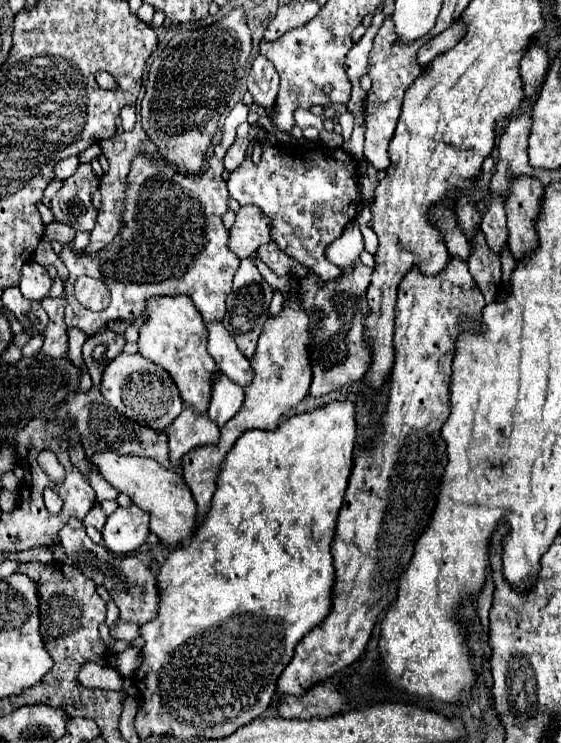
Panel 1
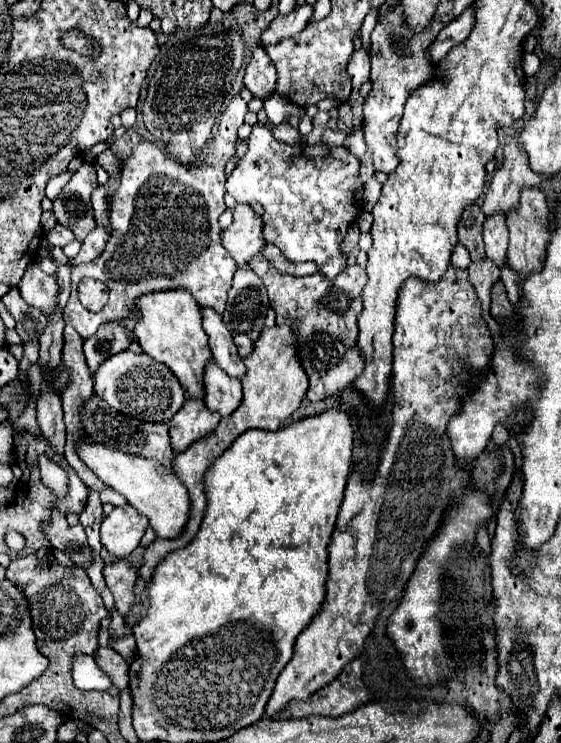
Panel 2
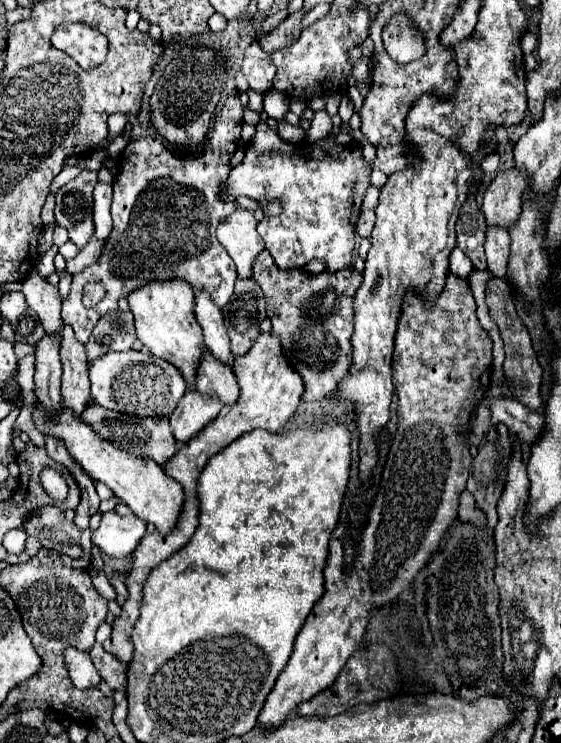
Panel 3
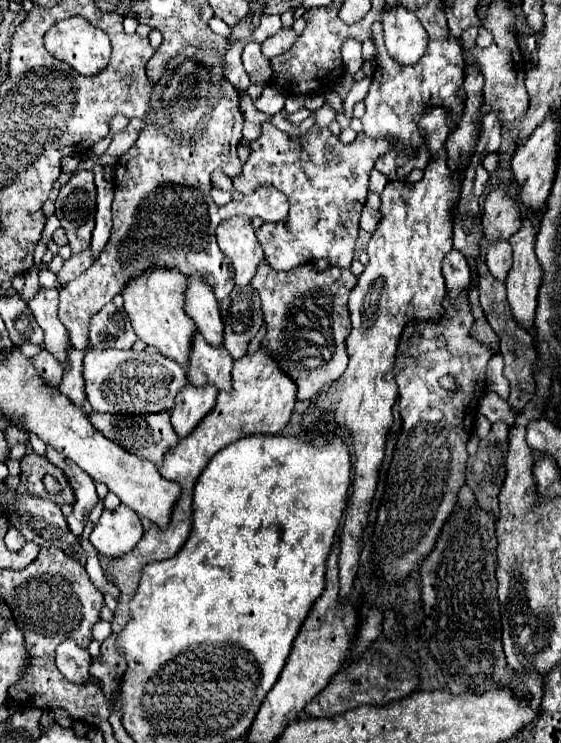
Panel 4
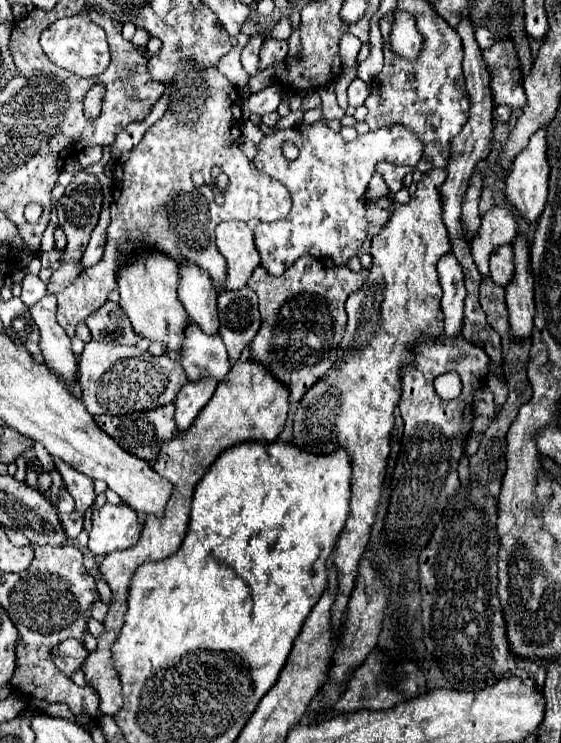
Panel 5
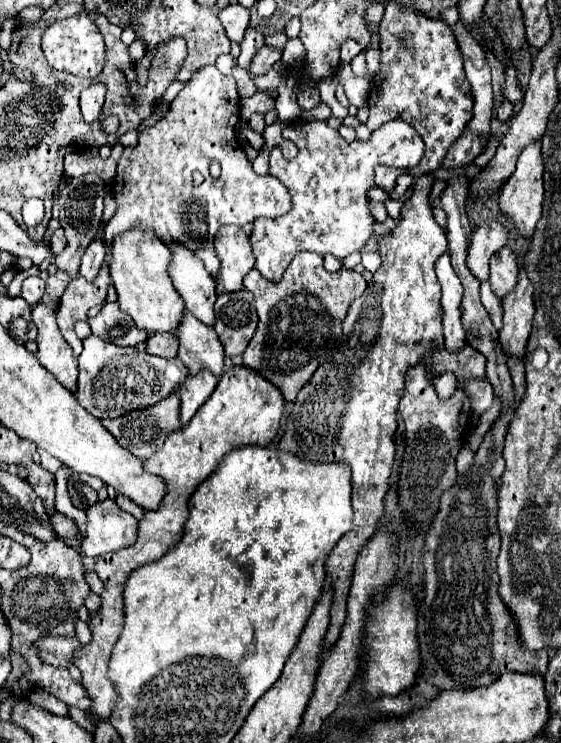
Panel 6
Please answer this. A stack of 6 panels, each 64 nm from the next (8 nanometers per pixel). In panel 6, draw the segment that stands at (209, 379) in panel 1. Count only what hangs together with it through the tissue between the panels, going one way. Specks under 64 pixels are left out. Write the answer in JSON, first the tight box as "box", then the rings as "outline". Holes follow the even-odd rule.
{"box":[110,228,184,334],"outline":[[[134,228],[132,232],[114,236],[110,276],[118,292],[118,304],[132,316],[136,326],[148,334],[178,334],[184,316],[184,302],[168,274],[170,260],[172,252],[154,232],[140,232],[140,228]]]}

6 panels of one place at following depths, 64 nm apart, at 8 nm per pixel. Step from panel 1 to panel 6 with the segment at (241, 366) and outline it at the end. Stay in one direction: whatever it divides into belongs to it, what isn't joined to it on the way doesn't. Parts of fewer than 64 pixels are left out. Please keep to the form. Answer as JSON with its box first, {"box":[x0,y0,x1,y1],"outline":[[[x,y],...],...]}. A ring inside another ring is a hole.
{"box":[170,244,216,326],"outline":[[[180,244],[172,248],[170,276],[182,296],[186,308],[206,326],[214,326],[214,302],[216,302],[216,282],[206,272],[206,268]]]}

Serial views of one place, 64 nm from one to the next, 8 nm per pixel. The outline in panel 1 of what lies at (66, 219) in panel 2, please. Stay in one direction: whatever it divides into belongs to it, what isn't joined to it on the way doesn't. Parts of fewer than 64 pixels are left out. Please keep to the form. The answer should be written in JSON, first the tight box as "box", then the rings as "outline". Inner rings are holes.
{"box":[50,164,100,232],"outline":[[[80,164],[78,170],[64,180],[62,188],[50,202],[56,220],[70,224],[74,230],[90,232],[95,227],[98,212],[92,206],[92,192],[98,190],[100,178],[90,164]]]}

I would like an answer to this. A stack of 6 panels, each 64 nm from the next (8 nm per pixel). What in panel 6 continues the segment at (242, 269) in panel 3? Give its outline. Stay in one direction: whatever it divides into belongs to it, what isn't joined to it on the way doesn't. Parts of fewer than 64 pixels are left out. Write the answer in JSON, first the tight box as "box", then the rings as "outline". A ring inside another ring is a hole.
{"box":[214,224,256,292],"outline":[[[224,224],[214,238],[216,254],[222,260],[220,276],[216,280],[216,292],[238,292],[244,276],[254,268],[256,258],[250,246],[250,236],[236,224]]]}

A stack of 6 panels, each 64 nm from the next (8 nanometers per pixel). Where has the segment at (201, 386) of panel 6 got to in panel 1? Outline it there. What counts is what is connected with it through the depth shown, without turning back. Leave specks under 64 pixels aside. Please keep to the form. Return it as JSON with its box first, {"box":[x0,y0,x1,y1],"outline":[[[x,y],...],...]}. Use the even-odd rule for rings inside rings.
{"box":[168,408,220,472],"outline":[[[184,408],[182,414],[168,426],[168,446],[170,446],[170,462],[180,472],[182,458],[208,444],[218,444],[220,430],[206,414],[196,414],[192,408]]]}

